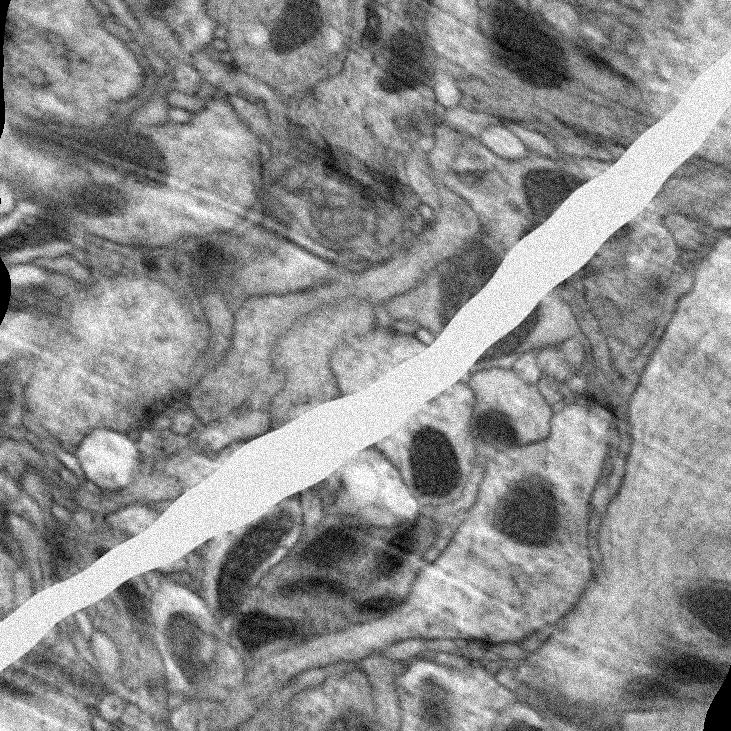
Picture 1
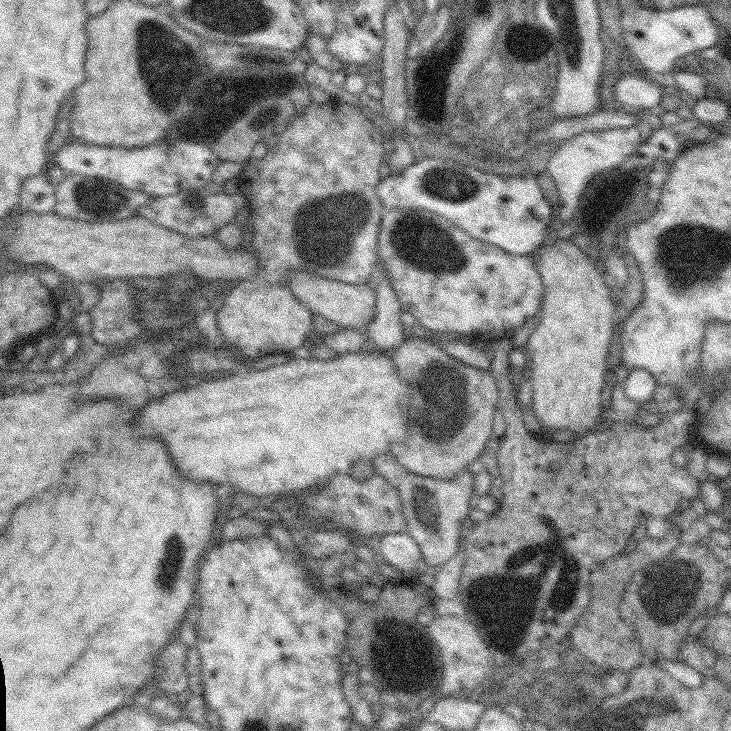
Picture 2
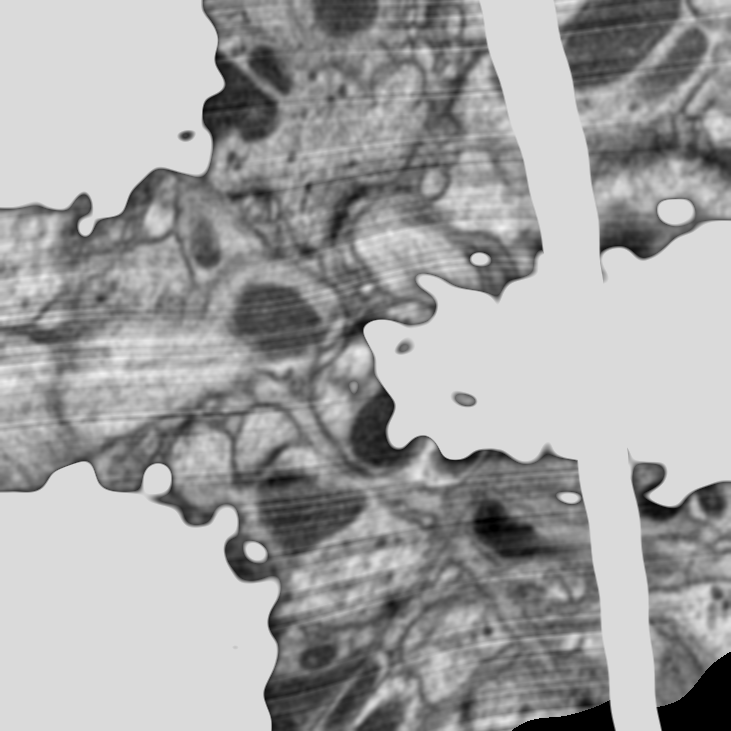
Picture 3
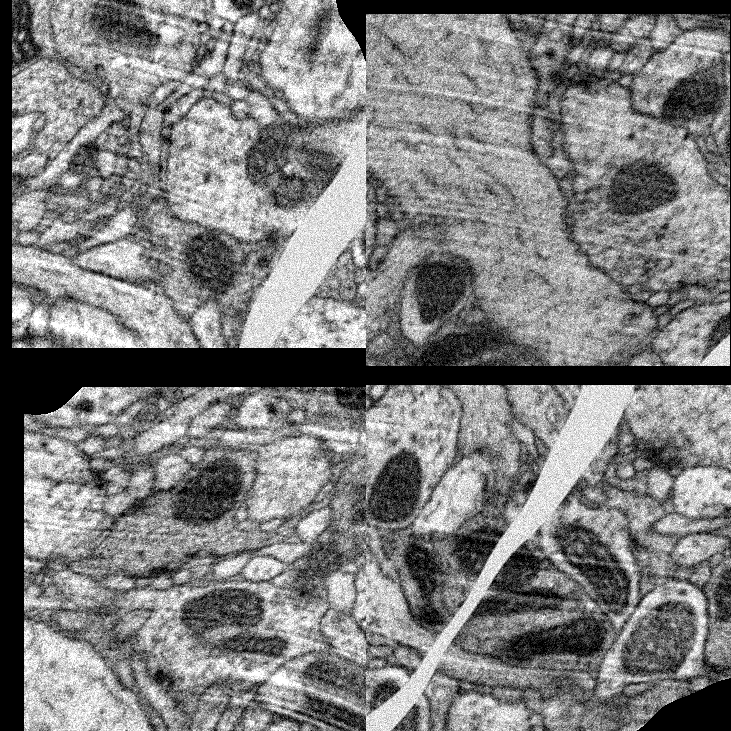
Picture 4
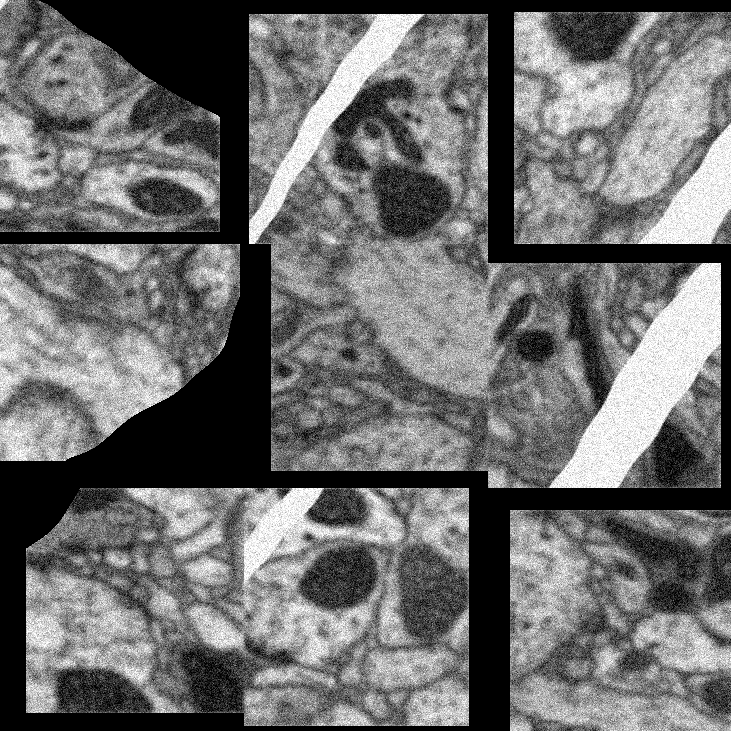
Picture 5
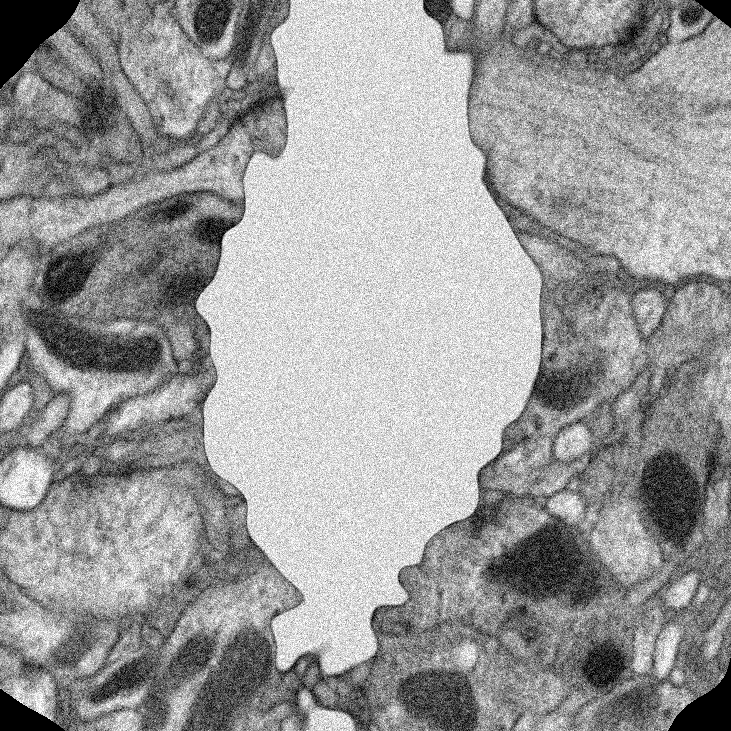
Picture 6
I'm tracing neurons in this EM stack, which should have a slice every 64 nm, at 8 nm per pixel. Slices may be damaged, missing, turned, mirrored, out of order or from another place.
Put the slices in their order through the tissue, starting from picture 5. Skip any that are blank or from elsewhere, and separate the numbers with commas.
5, 2, 3, 6, 1, 4

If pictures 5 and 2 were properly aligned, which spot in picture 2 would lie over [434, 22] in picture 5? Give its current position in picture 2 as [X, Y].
[538, 445]

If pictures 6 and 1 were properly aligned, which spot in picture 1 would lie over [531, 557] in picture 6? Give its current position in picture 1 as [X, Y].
[403, 69]

